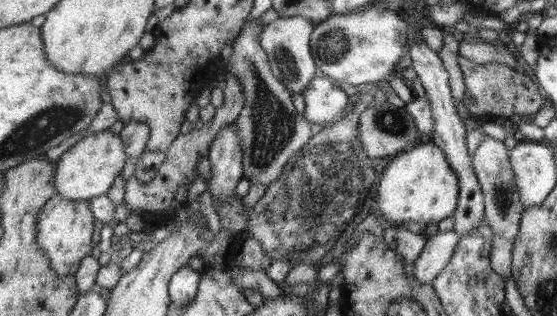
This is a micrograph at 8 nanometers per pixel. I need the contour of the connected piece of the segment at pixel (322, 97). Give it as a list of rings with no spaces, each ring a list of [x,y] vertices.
[[[315,76],[302,92],[305,100],[305,118],[315,126],[332,125],[341,118],[349,106],[349,97],[335,80],[327,76]]]

